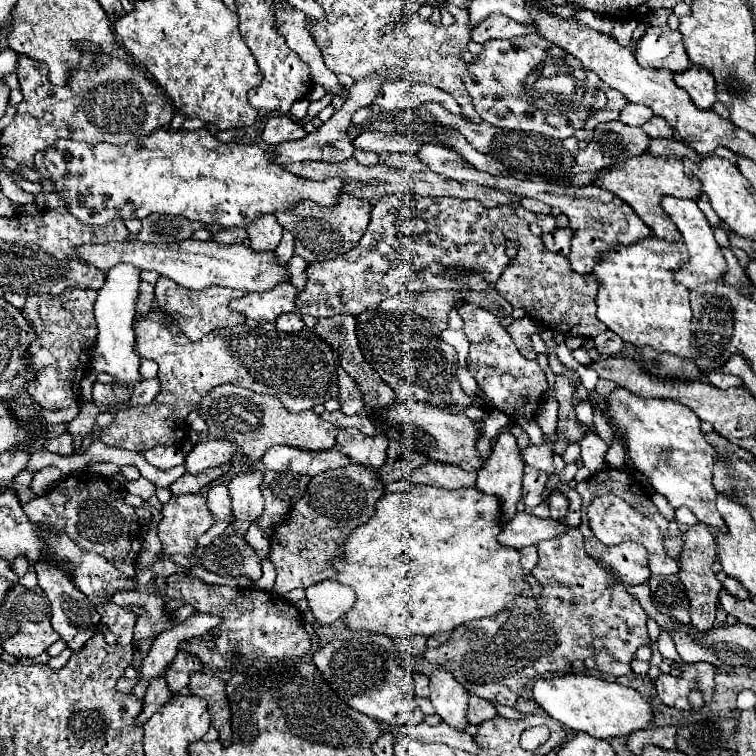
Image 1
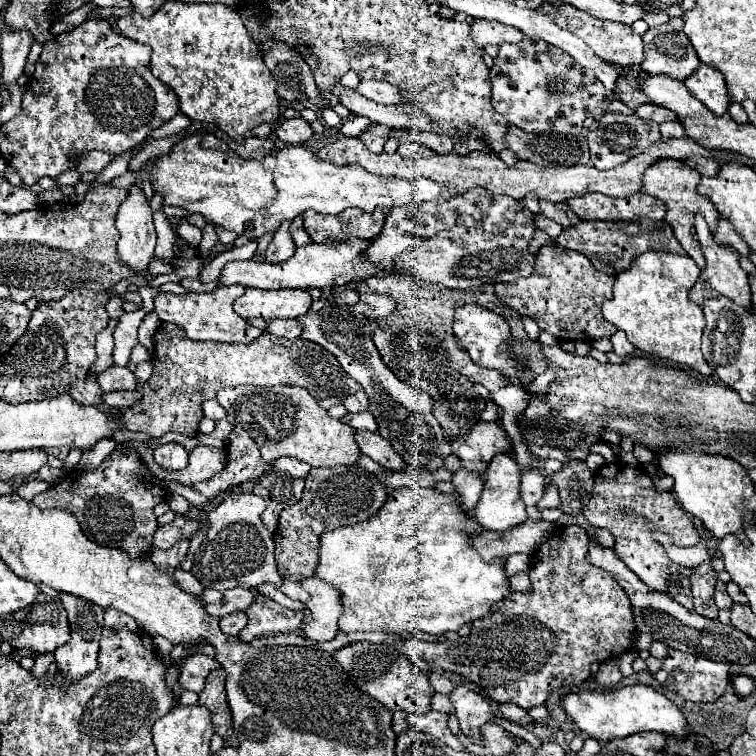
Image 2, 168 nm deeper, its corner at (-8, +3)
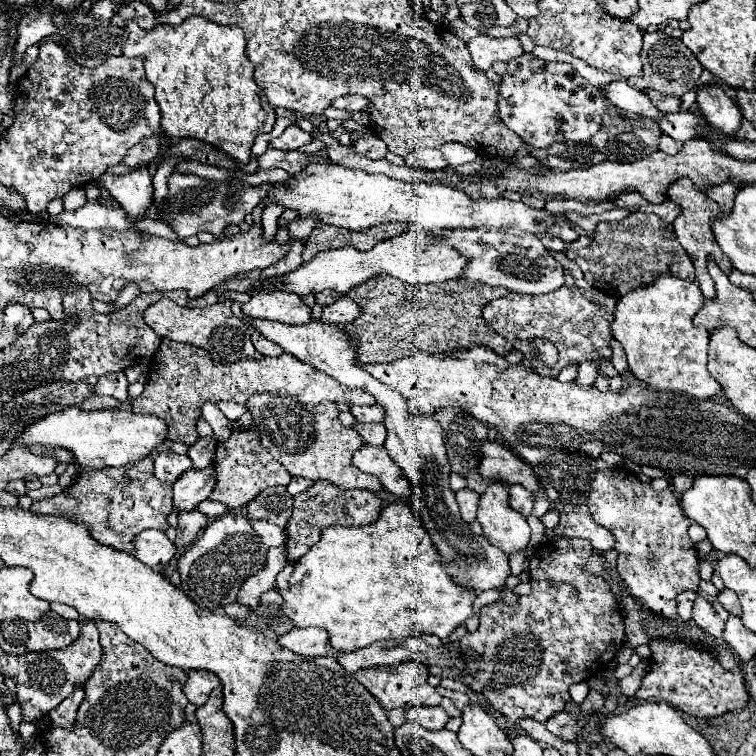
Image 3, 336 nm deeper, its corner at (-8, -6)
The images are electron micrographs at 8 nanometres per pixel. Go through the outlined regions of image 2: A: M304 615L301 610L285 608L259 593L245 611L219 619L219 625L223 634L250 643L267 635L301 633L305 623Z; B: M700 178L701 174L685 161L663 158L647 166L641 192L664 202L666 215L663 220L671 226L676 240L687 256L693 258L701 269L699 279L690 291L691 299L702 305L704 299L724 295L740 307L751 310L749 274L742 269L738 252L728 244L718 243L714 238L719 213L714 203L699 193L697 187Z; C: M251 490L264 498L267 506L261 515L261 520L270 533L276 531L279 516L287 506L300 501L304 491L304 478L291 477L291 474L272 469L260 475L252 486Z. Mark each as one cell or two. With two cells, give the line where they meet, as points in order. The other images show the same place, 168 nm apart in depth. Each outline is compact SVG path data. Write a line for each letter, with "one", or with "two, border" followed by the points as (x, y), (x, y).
A: two, border (245, 611), (247, 622), (238, 636)
B: two, border (713, 232), (699, 212), (692, 219), (704, 257), (702, 269)
C: one

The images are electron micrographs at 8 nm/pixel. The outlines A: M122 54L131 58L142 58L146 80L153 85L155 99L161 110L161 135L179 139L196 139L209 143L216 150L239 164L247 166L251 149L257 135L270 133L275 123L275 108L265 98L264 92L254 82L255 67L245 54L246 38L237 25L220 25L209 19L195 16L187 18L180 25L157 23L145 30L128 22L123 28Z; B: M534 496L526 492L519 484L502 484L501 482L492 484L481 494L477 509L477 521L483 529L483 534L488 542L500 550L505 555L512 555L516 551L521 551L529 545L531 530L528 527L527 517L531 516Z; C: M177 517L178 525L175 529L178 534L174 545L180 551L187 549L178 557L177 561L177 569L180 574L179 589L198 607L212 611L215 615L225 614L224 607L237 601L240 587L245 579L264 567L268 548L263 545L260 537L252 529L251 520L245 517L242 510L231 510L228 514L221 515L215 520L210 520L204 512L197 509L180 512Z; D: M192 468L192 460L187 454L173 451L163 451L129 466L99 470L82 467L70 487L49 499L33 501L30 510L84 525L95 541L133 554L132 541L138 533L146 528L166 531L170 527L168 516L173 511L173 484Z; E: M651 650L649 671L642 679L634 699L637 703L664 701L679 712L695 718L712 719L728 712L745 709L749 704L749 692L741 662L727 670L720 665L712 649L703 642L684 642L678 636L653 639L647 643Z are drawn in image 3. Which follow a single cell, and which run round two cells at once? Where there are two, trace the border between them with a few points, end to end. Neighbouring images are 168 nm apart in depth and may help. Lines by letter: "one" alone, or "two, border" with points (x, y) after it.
A: one
B: two, border (509, 484), (508, 503), (514, 510), (526, 518)
C: two, border (211, 520), (190, 546), (186, 548)
D: two, border (153, 456), (154, 474), (161, 480), (172, 484)
E: one

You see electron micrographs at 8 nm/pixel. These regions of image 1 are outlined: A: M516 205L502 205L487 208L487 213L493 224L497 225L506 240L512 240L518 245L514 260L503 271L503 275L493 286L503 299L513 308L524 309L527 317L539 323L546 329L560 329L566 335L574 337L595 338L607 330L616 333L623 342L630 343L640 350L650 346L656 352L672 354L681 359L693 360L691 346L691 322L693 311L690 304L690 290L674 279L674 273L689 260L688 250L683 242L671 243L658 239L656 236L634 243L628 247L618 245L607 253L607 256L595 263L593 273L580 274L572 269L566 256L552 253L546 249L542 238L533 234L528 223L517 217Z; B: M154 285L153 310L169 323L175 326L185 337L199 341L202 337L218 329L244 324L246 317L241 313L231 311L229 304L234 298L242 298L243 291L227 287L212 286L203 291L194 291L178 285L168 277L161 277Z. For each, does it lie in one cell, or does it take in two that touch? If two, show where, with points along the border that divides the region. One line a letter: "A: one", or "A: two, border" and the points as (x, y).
A: two, border (593, 271), (598, 283), (594, 300), (596, 306), (595, 316), (607, 329)
B: one

